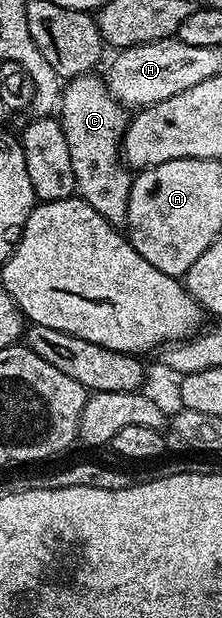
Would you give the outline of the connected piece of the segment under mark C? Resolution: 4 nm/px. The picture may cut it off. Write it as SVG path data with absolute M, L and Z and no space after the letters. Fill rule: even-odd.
M97 75L72 78L64 86L59 102L59 120L71 151L71 171L75 171L76 192L103 219L118 227L127 219L127 203L133 177L123 164L121 141L131 117L124 105L109 93L106 82Z

